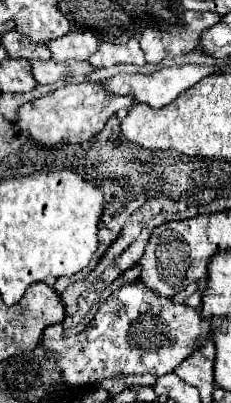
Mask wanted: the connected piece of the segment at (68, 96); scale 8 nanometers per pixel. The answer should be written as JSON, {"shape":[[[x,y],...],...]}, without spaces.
{"shape":[[[78,83],[78,85],[64,85],[52,91],[46,97],[30,101],[20,107],[18,111],[18,131],[22,137],[32,139],[44,147],[56,145],[70,145],[70,143],[86,143],[96,133],[100,133],[106,121],[116,115],[118,109],[128,109],[132,105],[132,97],[120,97],[106,93],[106,89],[98,83]]]}

